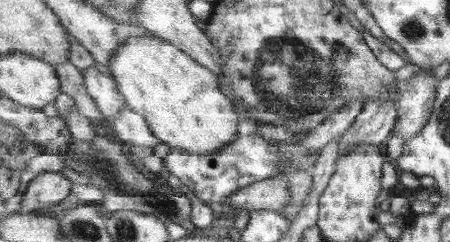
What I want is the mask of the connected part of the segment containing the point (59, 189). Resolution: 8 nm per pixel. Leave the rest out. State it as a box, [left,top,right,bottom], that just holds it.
[23,172,73,212]

